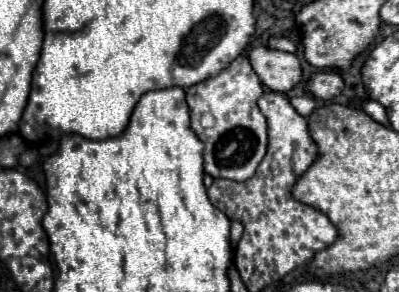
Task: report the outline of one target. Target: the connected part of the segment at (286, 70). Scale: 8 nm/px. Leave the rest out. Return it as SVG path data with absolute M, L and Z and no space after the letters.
M258 46L252 48L248 58L262 84L274 92L290 92L302 82L302 68L296 54Z

